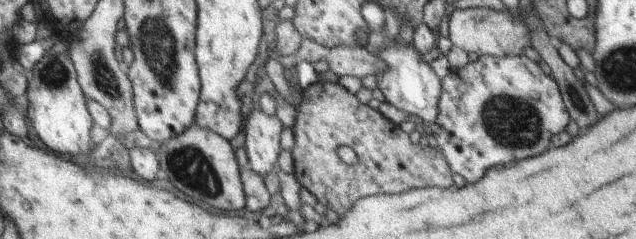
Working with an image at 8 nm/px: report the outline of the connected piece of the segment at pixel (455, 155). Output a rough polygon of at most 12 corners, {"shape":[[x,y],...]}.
{"shape":[[524,54],[479,55],[424,125],[452,172],[548,149],[568,123]]}

